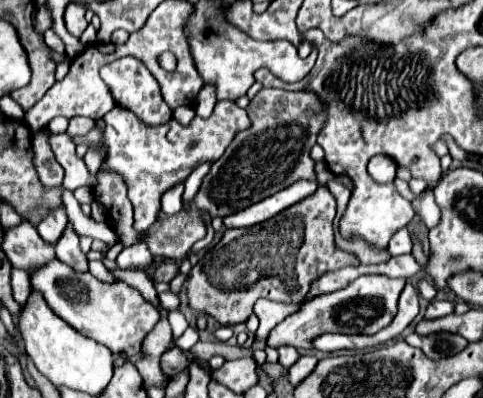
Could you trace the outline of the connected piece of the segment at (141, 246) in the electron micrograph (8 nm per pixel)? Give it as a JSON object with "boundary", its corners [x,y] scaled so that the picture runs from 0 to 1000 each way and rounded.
{"boundary":[[[282,611],[273,621],[253,626],[253,641],[244,641],[240,666],[248,676],[269,676],[269,671],[306,671],[319,666],[319,646],[306,631],[302,611]]]}

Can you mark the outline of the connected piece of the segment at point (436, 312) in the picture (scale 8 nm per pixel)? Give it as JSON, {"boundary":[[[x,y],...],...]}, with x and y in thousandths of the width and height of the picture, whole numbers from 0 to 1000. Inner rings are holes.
{"boundary":[[[894,756],[882,771],[882,791],[878,802],[907,802],[919,791],[932,791],[940,781],[940,756]]]}

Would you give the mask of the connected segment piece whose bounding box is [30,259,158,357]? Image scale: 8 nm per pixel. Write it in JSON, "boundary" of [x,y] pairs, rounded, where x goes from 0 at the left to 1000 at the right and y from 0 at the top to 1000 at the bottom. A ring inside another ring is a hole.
{"boundary":[[[112,651],[87,676],[62,686],[62,711],[83,726],[99,771],[128,796],[141,817],[166,832],[174,847],[219,867],[236,892],[261,887],[265,897],[286,892],[298,847],[315,832],[327,807],[323,771],[294,746],[294,736],[257,706],[215,711],[199,701],[186,681],[161,686],[145,666]]]}

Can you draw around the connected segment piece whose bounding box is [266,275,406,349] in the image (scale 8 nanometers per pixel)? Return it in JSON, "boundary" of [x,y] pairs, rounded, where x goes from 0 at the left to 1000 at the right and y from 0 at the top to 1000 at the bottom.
{"boundary":[[[749,691],[737,706],[729,706],[720,721],[658,741],[642,756],[634,756],[621,781],[596,791],[584,812],[576,812],[551,862],[555,872],[584,872],[584,867],[605,867],[605,872],[625,872],[625,877],[646,877],[646,862],[654,847],[675,842],[675,837],[783,837],[787,827],[803,822],[820,791],[824,776],[824,746],[828,731],[836,726],[836,701],[803,701],[799,691]]]}

